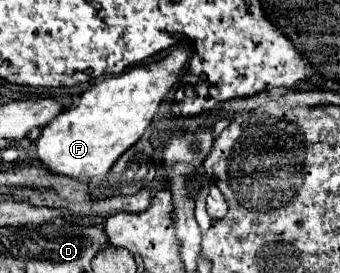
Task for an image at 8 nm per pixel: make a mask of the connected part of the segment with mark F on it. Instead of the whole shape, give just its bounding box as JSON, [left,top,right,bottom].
[37,47,187,177]

